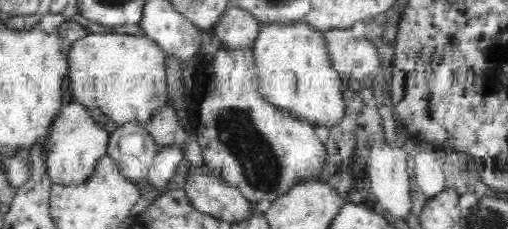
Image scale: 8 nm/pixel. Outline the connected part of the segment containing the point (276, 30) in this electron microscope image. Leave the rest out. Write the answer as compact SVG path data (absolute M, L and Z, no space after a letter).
M304 23L263 25L251 48L259 92L267 102L297 119L331 127L345 114L341 94L340 72L333 68L328 55L324 31Z

